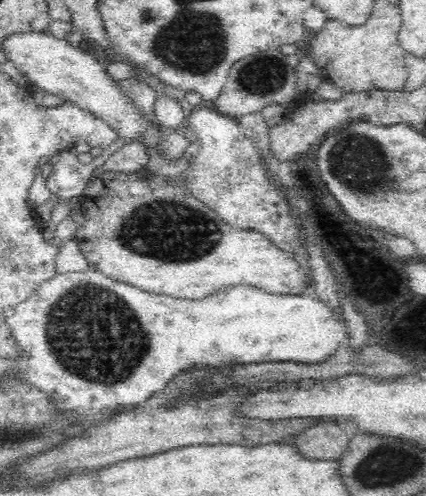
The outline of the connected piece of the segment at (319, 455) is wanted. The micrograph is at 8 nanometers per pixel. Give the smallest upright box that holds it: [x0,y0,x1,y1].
[290,424,348,460]

